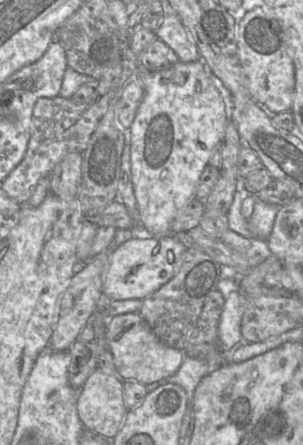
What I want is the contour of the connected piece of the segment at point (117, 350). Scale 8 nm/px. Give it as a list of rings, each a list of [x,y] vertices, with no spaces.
[[[125,313],[109,318],[106,339],[114,357],[116,374],[122,380],[135,379],[146,385],[174,374],[181,366],[184,353],[165,345],[139,313]]]

